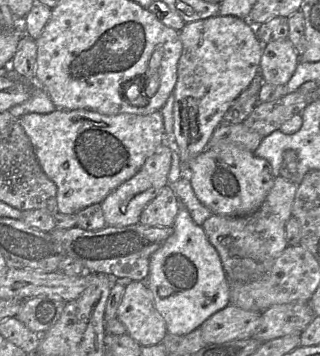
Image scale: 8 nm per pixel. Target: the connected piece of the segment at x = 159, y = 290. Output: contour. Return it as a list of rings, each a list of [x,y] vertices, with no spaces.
[[[180,206],[173,224],[173,233],[166,242],[150,257],[147,286],[152,292],[154,305],[163,317],[168,333],[185,335],[199,328],[208,318],[230,304],[229,280],[224,271],[221,258],[209,242],[202,228],[197,225],[188,210]]]

